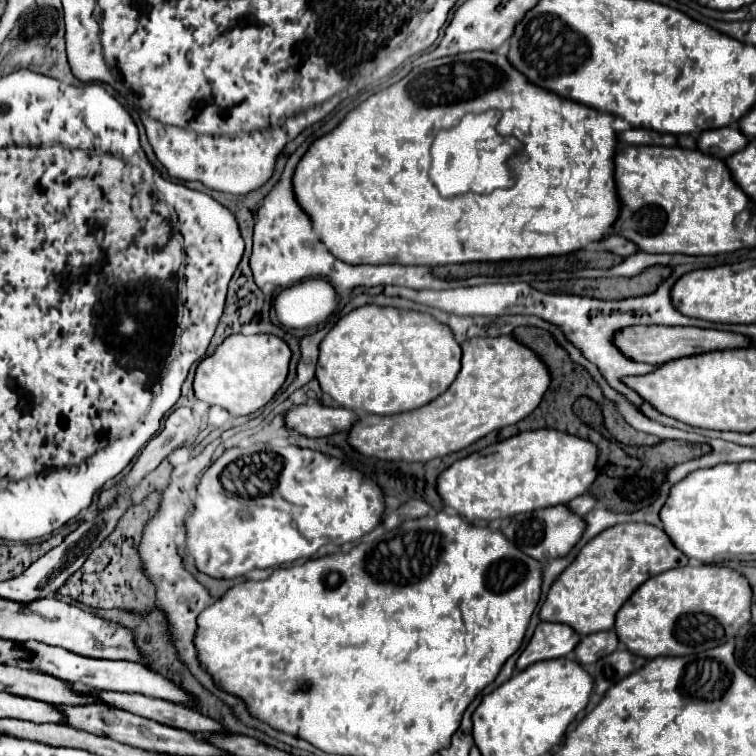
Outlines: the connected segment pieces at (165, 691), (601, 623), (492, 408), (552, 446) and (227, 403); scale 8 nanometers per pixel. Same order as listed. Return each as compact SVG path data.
M25 641L19 643L21 649L25 649L31 657L25 659L35 671L41 673L49 673L65 683L73 683L77 687L87 687L87 689L105 689L105 691L125 691L125 693L141 693L141 695L149 695L149 697L159 697L165 701L173 701L173 703L191 703L191 697L179 689L177 685L173 685L169 679L165 679L163 675L157 675L153 671L149 671L145 665L141 663L133 663L133 661L107 661L107 659L91 659L91 657L81 657L75 653L67 653L67 649L61 647L51 647L51 645L43 645L37 641Z
M623 523L601 531L575 557L575 561L561 573L539 611L541 621L565 623L579 635L613 629L615 613L629 599L629 595L649 577L687 565L689 559L673 547L669 537L655 525Z
M513 337L465 341L461 347L461 371L443 395L417 411L395 417L363 415L347 431L347 443L365 457L421 463L461 451L491 431L515 425L539 405L551 379L531 349L521 347Z
M553 429L525 431L455 461L437 477L437 495L465 521L489 523L583 495L597 475L595 461L597 447L585 439Z
M229 335L211 357L205 357L195 371L195 397L207 405L219 405L231 415L251 415L285 383L291 351L275 335Z

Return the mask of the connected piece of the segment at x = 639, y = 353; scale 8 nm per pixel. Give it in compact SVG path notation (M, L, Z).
M635 325L623 327L613 335L615 347L633 361L661 365L671 359L717 351L717 349L733 349L733 347L749 347L749 339L743 335L735 335L729 331L715 331L715 329L697 329L697 327L661 327L661 325Z

